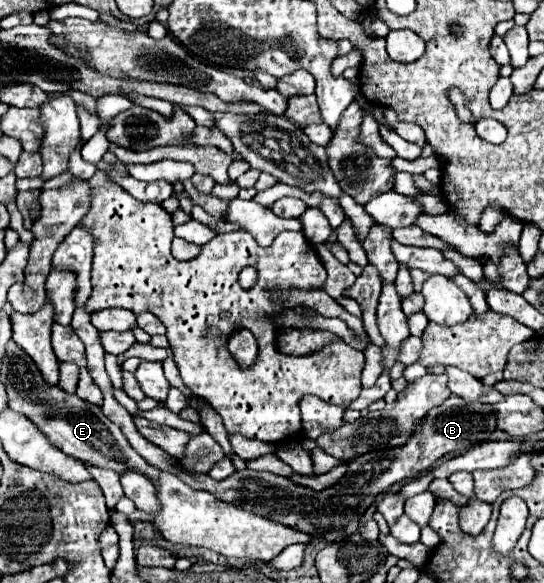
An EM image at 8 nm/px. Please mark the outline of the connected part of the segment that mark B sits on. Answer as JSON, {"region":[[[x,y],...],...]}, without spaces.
{"region":[[[77,308],[71,328],[75,330],[75,334],[81,338],[81,342],[85,344],[87,350],[87,370],[91,374],[91,378],[95,380],[95,384],[103,390],[105,394],[105,402],[103,402],[103,414],[121,428],[121,432],[127,436],[127,440],[131,442],[131,446],[143,456],[147,458],[149,464],[175,474],[177,478],[181,478],[183,482],[187,482],[189,486],[193,486],[195,490],[207,490],[211,494],[215,494],[217,498],[231,502],[247,512],[259,514],[259,516],[267,516],[271,520],[279,520],[281,524],[287,524],[291,528],[297,528],[301,532],[311,534],[313,538],[321,536],[327,538],[329,542],[335,540],[343,540],[347,536],[351,536],[357,528],[359,528],[359,518],[363,516],[363,512],[373,504],[373,500],[387,492],[393,484],[405,480],[405,478],[419,478],[423,474],[427,474],[431,470],[431,466],[435,464],[435,460],[439,460],[441,456],[453,452],[465,452],[467,448],[475,446],[477,442],[487,440],[495,430],[497,430],[497,418],[495,418],[495,410],[491,408],[491,404],[483,404],[483,402],[465,402],[459,396],[451,396],[447,398],[441,406],[433,408],[423,422],[419,424],[419,428],[415,428],[415,436],[411,436],[411,440],[403,446],[403,448],[389,448],[389,450],[373,450],[367,452],[363,456],[357,456],[355,460],[347,462],[349,472],[341,478],[341,482],[337,482],[335,486],[323,490],[323,492],[311,492],[309,488],[299,488],[299,484],[291,484],[289,478],[283,476],[275,476],[271,472],[255,472],[255,470],[237,470],[233,472],[229,478],[225,480],[213,480],[209,474],[195,474],[185,470],[183,466],[179,466],[177,460],[173,460],[171,456],[167,456],[164,452],[151,444],[149,440],[145,440],[133,422],[133,416],[111,396],[111,380],[107,380],[107,372],[105,372],[105,352],[101,348],[101,340],[99,340],[99,330],[91,324],[91,314],[87,314],[85,308]]]}

